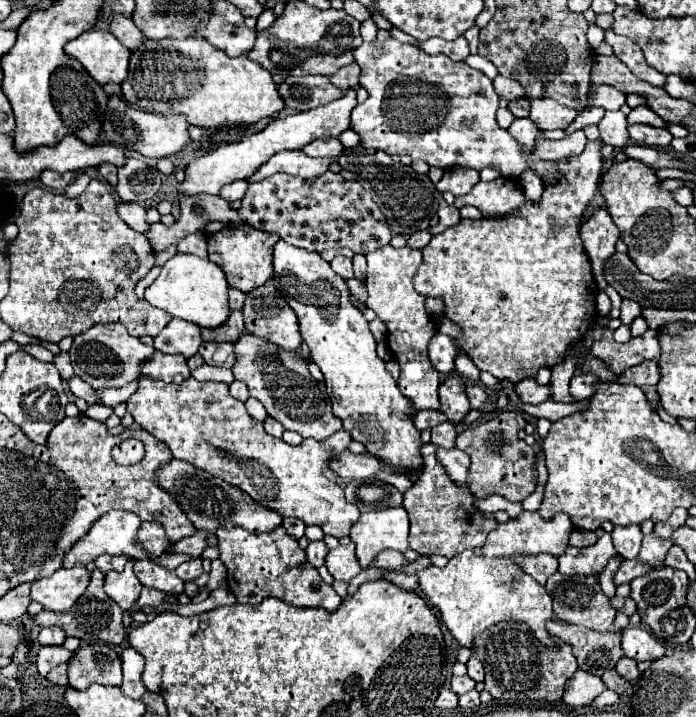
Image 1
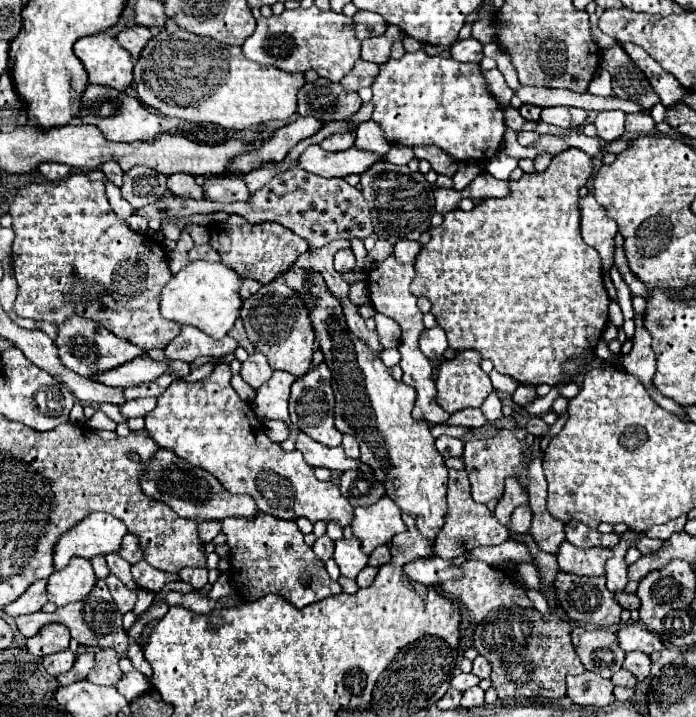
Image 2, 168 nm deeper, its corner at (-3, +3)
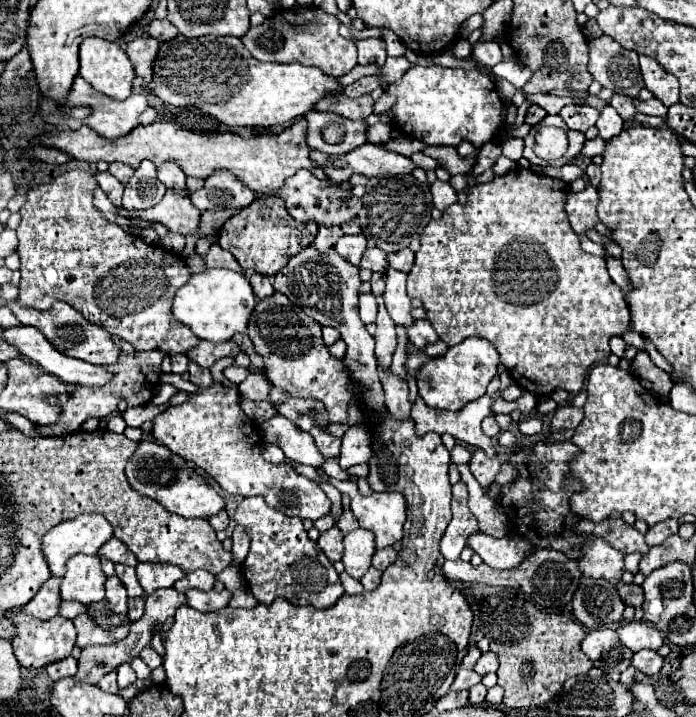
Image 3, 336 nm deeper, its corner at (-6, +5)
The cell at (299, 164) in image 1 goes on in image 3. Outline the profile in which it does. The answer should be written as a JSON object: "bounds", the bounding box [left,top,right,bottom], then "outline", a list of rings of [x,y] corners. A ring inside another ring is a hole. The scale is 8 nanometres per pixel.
{"bounds":[310,144,416,182],"outline":[[[364,144],[348,154],[336,156],[332,164],[328,162],[328,156],[322,152],[310,152],[310,158],[324,168],[328,178],[332,182],[344,182],[352,174],[364,174],[364,176],[398,176],[398,174],[412,174],[416,164],[396,152],[386,150],[384,146],[376,144]]]}

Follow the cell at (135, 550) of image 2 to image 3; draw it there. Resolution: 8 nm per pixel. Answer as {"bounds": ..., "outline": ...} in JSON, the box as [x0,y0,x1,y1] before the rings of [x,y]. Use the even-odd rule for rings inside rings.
{"bounds":[98,538,138,568],"outline":[[[110,538],[102,546],[102,550],[98,552],[98,556],[100,558],[108,558],[108,560],[118,562],[118,564],[124,564],[124,566],[132,566],[132,568],[138,564],[136,556],[132,556],[132,552],[126,550],[126,546],[122,546],[122,542],[118,542],[118,538]]]}

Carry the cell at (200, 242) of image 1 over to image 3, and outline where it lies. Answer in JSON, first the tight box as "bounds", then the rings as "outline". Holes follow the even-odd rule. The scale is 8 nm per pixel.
{"bounds":[204,244,246,274],"outline":[[[218,244],[210,246],[210,250],[208,250],[208,254],[204,258],[206,258],[208,268],[230,268],[230,270],[236,270],[240,274],[246,274],[246,270],[240,268],[240,264],[236,262],[236,258],[228,250],[220,248]]]}

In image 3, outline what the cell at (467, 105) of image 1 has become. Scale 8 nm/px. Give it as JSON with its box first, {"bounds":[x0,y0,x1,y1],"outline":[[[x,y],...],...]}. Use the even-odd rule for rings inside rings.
{"bounds":[386,66,504,148],"outline":[[[414,66],[414,70],[408,70],[398,82],[390,84],[386,92],[398,98],[392,108],[398,128],[430,146],[458,146],[462,140],[468,140],[476,148],[482,148],[486,142],[494,140],[498,128],[504,124],[504,102],[494,82],[476,70]]]}

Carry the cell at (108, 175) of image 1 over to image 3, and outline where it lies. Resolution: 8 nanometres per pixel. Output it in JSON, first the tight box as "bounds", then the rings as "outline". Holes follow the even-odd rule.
{"bounds":[108,162,134,184],"outline":[[[112,162],[108,172],[112,172],[112,174],[122,182],[122,184],[126,184],[126,182],[132,178],[134,168],[132,168],[132,166],[126,166],[126,164],[120,164],[120,162]]]}

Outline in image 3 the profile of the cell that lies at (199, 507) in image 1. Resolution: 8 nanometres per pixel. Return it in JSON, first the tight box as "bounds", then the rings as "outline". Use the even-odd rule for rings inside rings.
{"bounds":[124,442,224,518],"outline":[[[140,442],[136,452],[126,462],[124,472],[136,492],[160,502],[172,514],[184,518],[210,518],[212,514],[224,510],[224,498],[206,482],[206,478],[188,468],[184,458],[156,442]]]}

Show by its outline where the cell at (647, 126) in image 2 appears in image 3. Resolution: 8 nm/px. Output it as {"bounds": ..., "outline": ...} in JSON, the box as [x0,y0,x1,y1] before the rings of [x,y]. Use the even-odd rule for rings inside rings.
{"bounds":[610,94,636,122],"outline":[[[614,94],[614,96],[610,98],[610,104],[616,108],[616,112],[618,112],[626,122],[630,122],[630,120],[634,118],[634,114],[636,114],[636,108],[634,108],[634,102],[632,102],[630,96]]]}

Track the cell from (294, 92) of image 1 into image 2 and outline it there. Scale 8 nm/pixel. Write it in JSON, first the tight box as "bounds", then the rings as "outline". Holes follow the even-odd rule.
{"bounds":[297,78,361,120],"outline":[[[319,78],[313,84],[303,84],[297,92],[299,114],[317,116],[319,120],[345,120],[361,106],[357,92],[347,92],[341,84]]]}

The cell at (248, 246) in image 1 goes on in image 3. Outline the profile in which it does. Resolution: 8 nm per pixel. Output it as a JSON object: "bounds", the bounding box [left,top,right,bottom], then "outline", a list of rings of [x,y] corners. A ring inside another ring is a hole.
{"bounds":[218,196,316,276],"outline":[[[268,196],[256,198],[248,208],[242,208],[232,218],[228,218],[218,232],[218,244],[228,250],[244,270],[274,276],[288,264],[288,258],[292,258],[292,254],[298,254],[300,250],[304,250],[304,246],[310,246],[314,242],[316,232],[316,222],[294,220],[288,214],[282,198]]]}

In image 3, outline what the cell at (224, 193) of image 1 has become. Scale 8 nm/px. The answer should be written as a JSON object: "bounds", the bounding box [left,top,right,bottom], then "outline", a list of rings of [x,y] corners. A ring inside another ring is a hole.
{"bounds":[190,170,256,210],"outline":[[[216,170],[204,180],[204,188],[190,194],[192,204],[200,210],[226,210],[246,208],[256,196],[252,190],[228,170]]]}

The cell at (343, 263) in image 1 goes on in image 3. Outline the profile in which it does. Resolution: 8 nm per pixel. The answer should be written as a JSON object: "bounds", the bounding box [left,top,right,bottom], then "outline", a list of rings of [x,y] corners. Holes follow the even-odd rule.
{"bounds":[334,234,366,266],"outline":[[[364,234],[342,236],[342,238],[336,242],[334,248],[338,250],[338,254],[340,254],[344,260],[352,262],[354,266],[358,266],[360,260],[362,260],[362,254],[364,254],[364,250],[366,250],[366,238],[364,238]]]}

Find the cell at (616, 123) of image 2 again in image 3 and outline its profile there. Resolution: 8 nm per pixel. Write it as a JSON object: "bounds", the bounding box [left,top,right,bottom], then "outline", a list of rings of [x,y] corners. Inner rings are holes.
{"bounds":[596,106,624,140],"outline":[[[604,106],[602,114],[596,122],[596,128],[600,130],[600,138],[604,138],[604,140],[614,138],[616,134],[620,134],[622,126],[624,126],[624,120],[620,118],[620,114],[612,106]]]}

